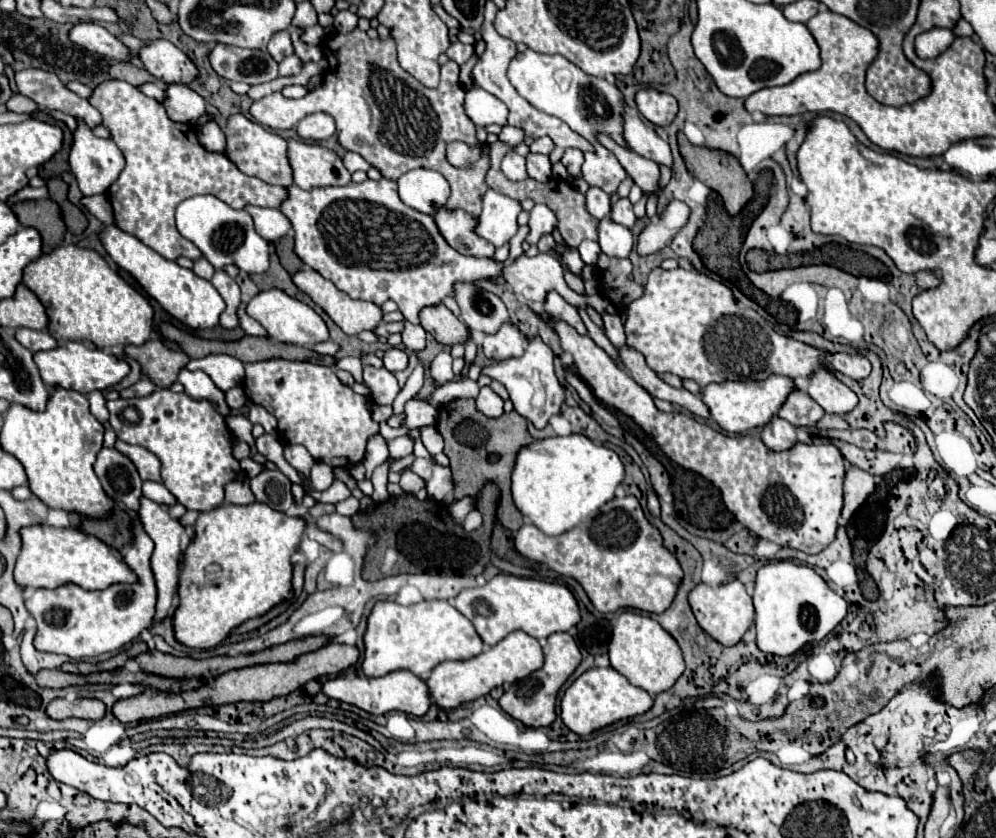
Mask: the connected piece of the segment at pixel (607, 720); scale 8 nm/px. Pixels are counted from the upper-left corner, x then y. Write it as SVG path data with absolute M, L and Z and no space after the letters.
M594 666L566 688L560 702L560 716L572 732L576 732L578 736L588 736L594 730L610 726L616 720L644 714L652 708L652 704L654 704L652 696L646 690L632 686L628 678L622 676L618 670Z

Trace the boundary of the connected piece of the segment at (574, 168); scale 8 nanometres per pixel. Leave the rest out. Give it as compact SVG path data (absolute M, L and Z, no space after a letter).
M566 148L564 156L562 156L562 164L568 170L568 180L578 180L580 178L580 168L584 162L584 154L580 150L574 148Z

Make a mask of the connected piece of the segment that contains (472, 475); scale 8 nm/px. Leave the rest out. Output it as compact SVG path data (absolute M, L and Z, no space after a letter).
M460 398L460 400L452 400L448 404L438 406L436 430L442 434L444 454L450 458L450 468L454 478L454 500L460 500L464 496L474 498L488 480L496 482L502 490L498 520L512 532L516 532L520 526L526 526L526 524L536 526L530 518L520 514L520 510L514 506L514 500L510 496L510 476L514 470L516 454L520 452L520 448L532 442L532 436L526 426L528 426L528 420L520 416L516 410L512 410L510 414L502 414L500 418L484 416L476 408L472 398L468 400Z

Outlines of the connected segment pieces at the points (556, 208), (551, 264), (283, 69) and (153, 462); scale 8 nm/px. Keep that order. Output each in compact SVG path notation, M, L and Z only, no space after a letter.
M496 142L496 144L488 144L488 150L490 150L492 166L488 170L486 182L488 182L488 186L492 190L498 190L498 192L502 192L502 194L506 194L510 198L518 198L518 200L532 198L536 202L546 204L558 218L558 230L560 230L564 242L570 244L573 248L578 248L584 239L598 240L598 232L596 232L598 230L598 220L586 210L586 196L582 192L578 192L570 182L566 182L562 178L550 178L548 182L534 182L532 178L522 180L522 182L512 182L500 170L500 158L504 158L506 146L502 142Z
M540 252L540 254L534 256L534 258L526 256L526 254L518 256L512 264L504 266L502 276L504 276L504 280L508 282L508 286L512 288L512 292L518 294L518 296L522 296L522 298L526 298L526 300L532 304L534 310L540 310L540 308L542 308L542 302L546 300L546 290L556 290L556 292L558 292L566 302L570 302L572 306L582 306L582 308L592 306L592 308L594 308L596 312L600 312L600 314L602 314L602 312L606 310L606 306L608 306L608 302L606 302L606 298L604 298L602 294L582 296L582 294L576 294L574 290L570 290L568 284L566 284L566 280L564 280L564 270L562 270L562 264L558 262L558 258L554 258L554 256L550 256L550 254L544 254L544 252Z
M296 54L280 62L280 76L294 76L294 74L300 74L300 70L302 70L302 60Z
M116 440L114 448L134 462L142 480L160 482L160 478L158 478L158 458L154 458L154 454L150 454L148 450L142 450L142 446L132 446L132 444L122 442L122 440Z

